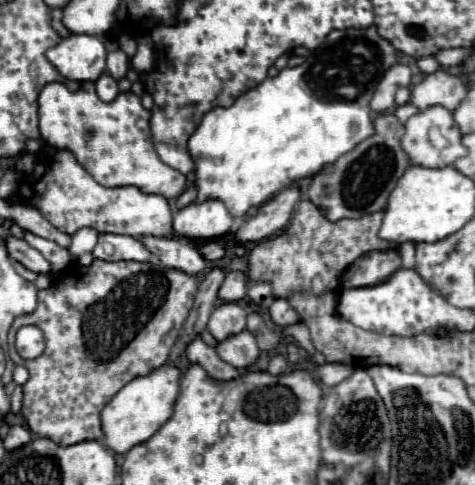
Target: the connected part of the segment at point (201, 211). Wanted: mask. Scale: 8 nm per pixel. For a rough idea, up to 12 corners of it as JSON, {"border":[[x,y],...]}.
{"border":[[219,199],[179,209],[181,239],[209,241],[231,231],[235,219]]}

